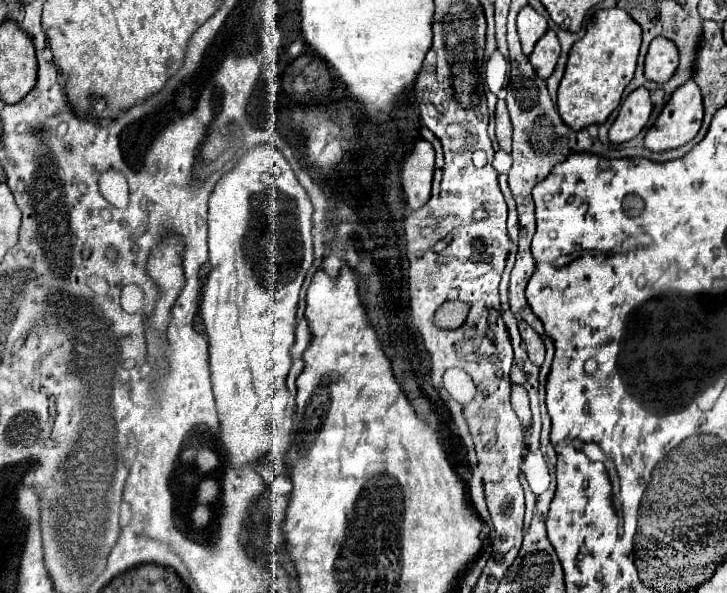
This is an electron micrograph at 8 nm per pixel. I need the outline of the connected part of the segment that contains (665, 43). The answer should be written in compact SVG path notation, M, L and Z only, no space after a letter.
M656 37L656 41L650 43L648 55L646 55L646 65L644 65L644 75L648 81L654 81L658 85L666 83L678 67L678 49L672 41L664 37Z

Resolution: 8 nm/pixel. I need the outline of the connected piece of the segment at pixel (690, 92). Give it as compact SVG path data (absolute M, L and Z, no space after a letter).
M694 81L676 89L668 105L664 105L656 123L644 137L644 147L648 151L660 153L686 145L696 137L702 125L702 97Z

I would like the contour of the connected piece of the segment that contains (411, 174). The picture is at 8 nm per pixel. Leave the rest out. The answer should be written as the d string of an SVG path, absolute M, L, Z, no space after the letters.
M418 141L402 163L402 187L410 209L420 209L430 199L434 177L434 149L428 141Z

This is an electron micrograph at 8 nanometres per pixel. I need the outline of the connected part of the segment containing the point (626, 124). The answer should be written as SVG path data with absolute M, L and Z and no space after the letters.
M646 89L632 91L624 99L616 121L608 131L610 143L620 145L620 143L626 143L626 141L634 139L646 127L646 123L650 119L650 113L652 113L650 93Z

